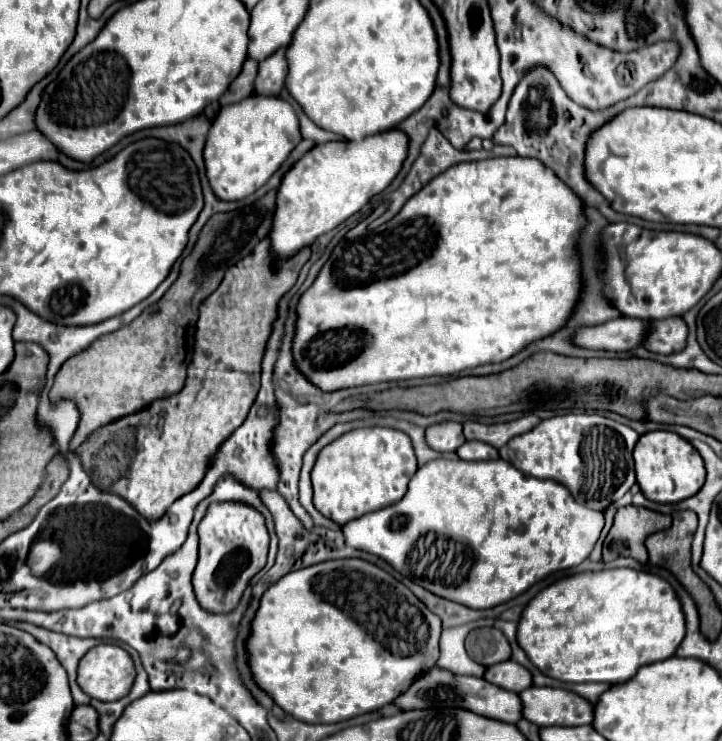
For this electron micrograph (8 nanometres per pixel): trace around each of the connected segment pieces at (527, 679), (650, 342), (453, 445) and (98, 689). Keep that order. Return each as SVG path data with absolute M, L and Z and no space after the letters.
M511 659L505 663L495 663L495 665L487 667L483 677L489 683L503 687L507 691L513 691L513 693L521 693L525 687L531 685L531 673Z
M681 317L651 321L651 331L643 347L661 355L683 351L687 347L687 323Z
M443 421L427 427L427 443L435 451L457 451L465 443L463 425L457 421Z
M97 645L79 661L77 683L85 695L99 701L117 701L135 681L131 657L117 645Z

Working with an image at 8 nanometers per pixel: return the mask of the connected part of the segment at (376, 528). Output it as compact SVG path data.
M433 459L417 469L407 495L399 503L349 521L343 525L343 533L349 547L385 559L395 571L427 591L471 609L491 609L521 595L549 573L583 563L603 525L603 511L591 511L577 503L569 489L551 479L523 475L505 459Z

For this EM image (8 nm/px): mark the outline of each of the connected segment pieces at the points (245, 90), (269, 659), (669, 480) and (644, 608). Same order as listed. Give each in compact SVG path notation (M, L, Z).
M251 59L245 61L241 73L237 75L237 79L229 85L229 89L225 91L225 95L219 99L219 105L225 107L225 105L231 105L231 103L239 103L241 99L247 99L253 91L253 79L257 75L257 67Z
M335 559L335 561L325 561L317 563L313 567L297 569L291 571L289 575L283 575L277 583L273 583L261 597L259 609L251 621L251 633L245 641L247 657L249 657L249 669L253 675L253 681L257 683L259 689L263 689L287 715L295 717L297 721L303 723L337 723L345 721L363 713L369 713L373 709L379 709L383 705L389 705L421 671L427 671L429 667L435 665L439 657L439 635L441 635L441 619L433 615L403 583L399 583L393 575L385 573L383 569L363 561L363 559Z
M651 431L639 437L635 451L635 475L641 493L655 503L679 503L695 495L705 481L705 465L697 449L683 437L671 431Z
M603 569L563 577L539 591L523 609L517 625L517 643L529 661L547 677L567 683L621 683L631 679L639 667L675 655L685 637L685 617L671 585L645 571Z

